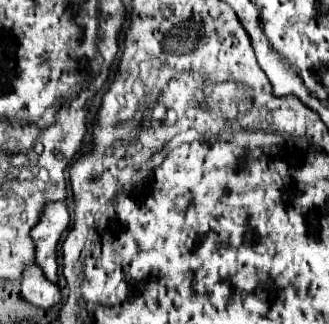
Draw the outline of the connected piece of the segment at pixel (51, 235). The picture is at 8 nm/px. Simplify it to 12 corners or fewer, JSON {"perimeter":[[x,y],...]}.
{"perimeter":[[46,203],[30,231],[36,263],[58,283],[56,245],[68,229],[64,203]]}

